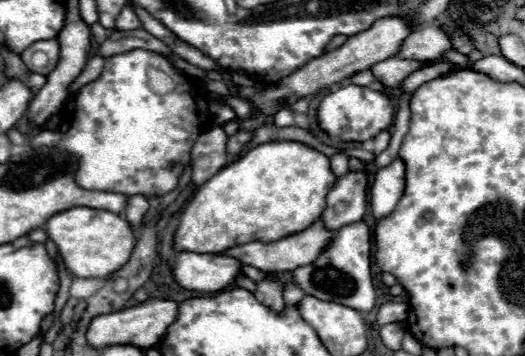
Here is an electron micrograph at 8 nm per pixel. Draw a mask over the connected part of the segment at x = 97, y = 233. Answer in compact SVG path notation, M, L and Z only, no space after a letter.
M74 207L54 215L46 223L46 231L74 277L106 277L118 271L130 259L136 245L136 235L124 217L88 207Z

